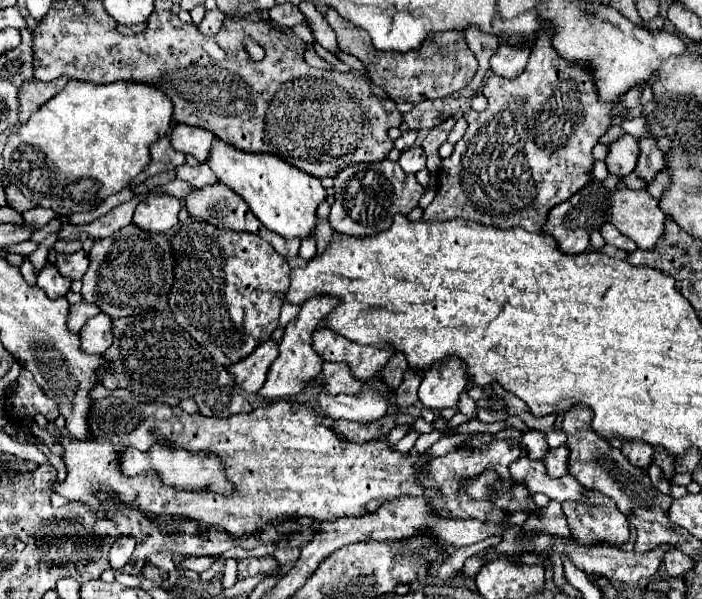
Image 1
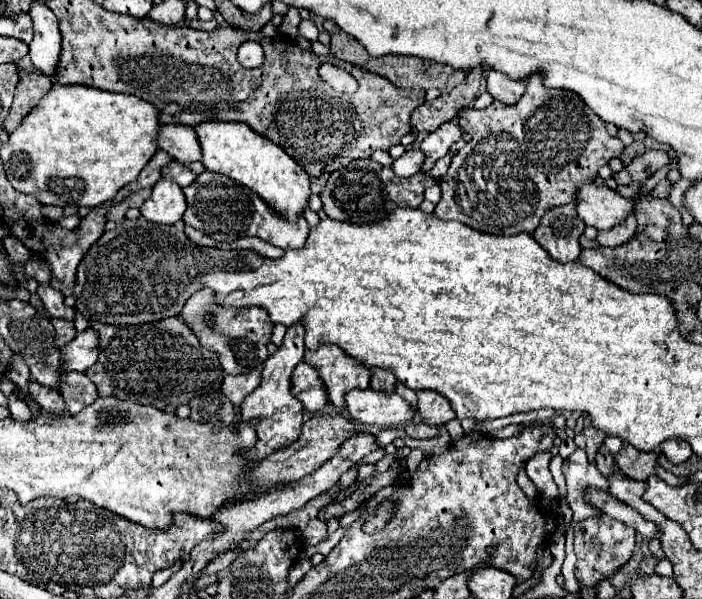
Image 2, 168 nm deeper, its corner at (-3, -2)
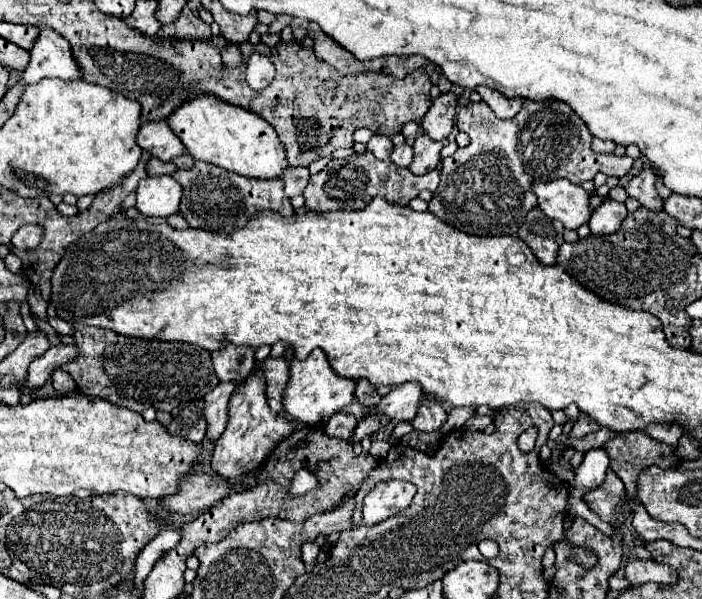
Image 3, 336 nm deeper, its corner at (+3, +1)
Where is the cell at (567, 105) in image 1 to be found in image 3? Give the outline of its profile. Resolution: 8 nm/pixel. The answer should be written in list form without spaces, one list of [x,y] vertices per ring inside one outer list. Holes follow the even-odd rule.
[[[484,101],[480,103],[466,103],[458,109],[456,125],[470,137],[470,145],[458,149],[452,157],[442,161],[442,181],[438,191],[432,195],[428,203],[428,211],[440,217],[444,223],[452,225],[458,231],[470,235],[516,235],[518,227],[524,223],[526,213],[536,205],[534,193],[530,187],[540,181],[548,179],[568,179],[572,183],[582,183],[594,179],[598,171],[606,173],[608,177],[624,177],[630,169],[634,159],[632,157],[616,157],[616,155],[600,155],[590,149],[592,135],[586,131],[586,125],[566,103],[558,101],[524,101],[522,111],[514,119],[498,119]]]

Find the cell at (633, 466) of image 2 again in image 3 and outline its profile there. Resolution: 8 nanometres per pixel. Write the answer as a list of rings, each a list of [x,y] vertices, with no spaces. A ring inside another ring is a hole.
[[[642,431],[620,433],[612,441],[608,441],[606,451],[610,455],[610,467],[626,487],[626,495],[630,495],[630,499],[636,503],[640,503],[640,499],[636,497],[636,481],[644,467],[676,467],[680,463],[674,447],[660,443]]]

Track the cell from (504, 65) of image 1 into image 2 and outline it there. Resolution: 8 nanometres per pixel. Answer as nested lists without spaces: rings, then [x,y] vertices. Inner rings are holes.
[[[488,70],[486,82],[488,82],[488,92],[504,104],[516,102],[524,94],[524,88],[526,88],[524,80],[512,80],[498,70]]]

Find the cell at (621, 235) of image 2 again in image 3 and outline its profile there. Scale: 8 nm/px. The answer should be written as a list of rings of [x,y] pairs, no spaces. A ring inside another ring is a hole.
[[[606,197],[606,201],[594,209],[590,221],[588,221],[588,227],[594,235],[610,235],[614,233],[614,229],[618,229],[622,225],[626,217],[626,207],[624,203],[618,203],[618,201],[612,201],[610,197]]]

